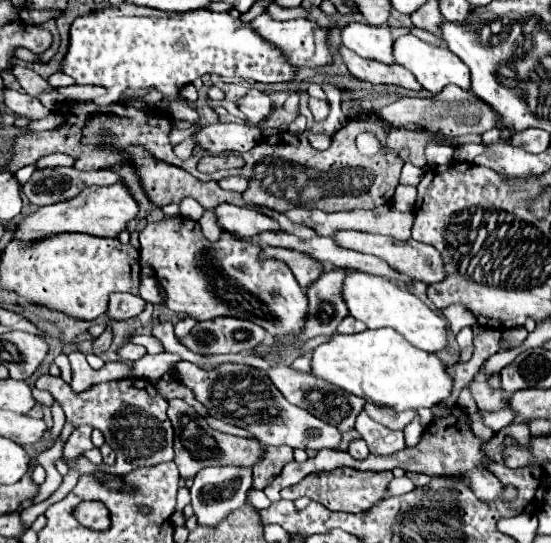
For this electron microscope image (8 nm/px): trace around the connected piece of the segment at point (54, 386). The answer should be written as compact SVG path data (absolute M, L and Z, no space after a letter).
M42 374L36 380L36 388L48 390L62 404L66 420L70 424L74 426L90 424L104 434L106 444L110 444L116 452L116 464L102 466L104 472L124 476L126 472L132 472L138 466L170 462L174 458L172 450L174 430L166 416L168 402L160 396L160 392L152 386L150 380L114 380L114 382L94 384L86 392L76 394L62 378Z

